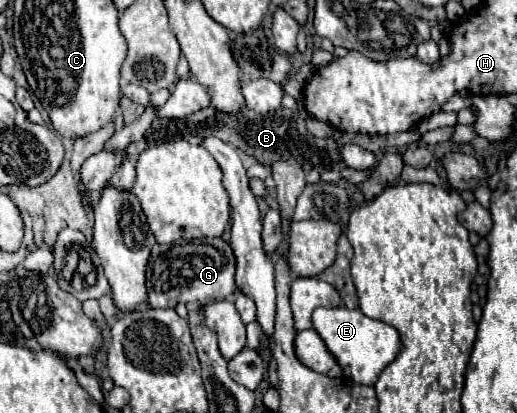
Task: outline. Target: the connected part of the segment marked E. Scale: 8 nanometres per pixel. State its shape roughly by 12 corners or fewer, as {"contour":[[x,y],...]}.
{"contour":[[316,308],[346,378],[374,386],[400,354],[396,328],[362,310]]}

